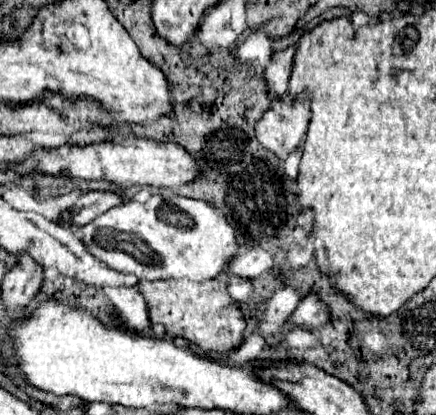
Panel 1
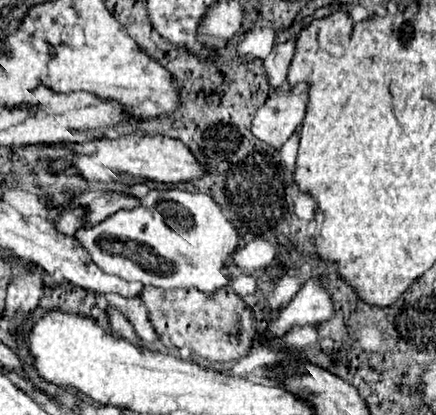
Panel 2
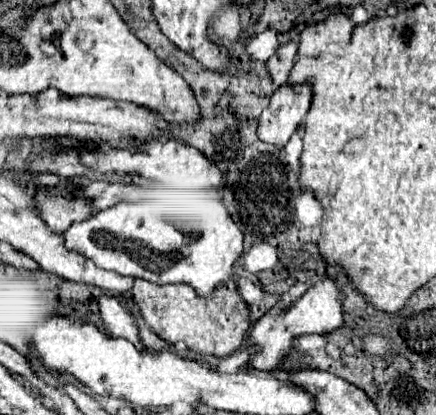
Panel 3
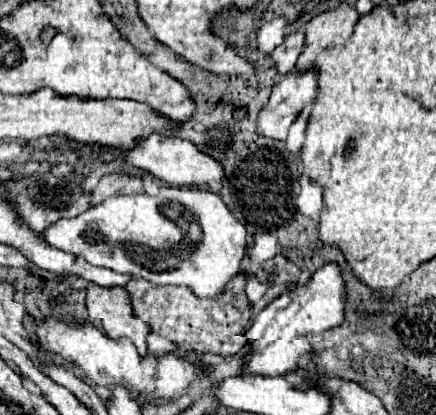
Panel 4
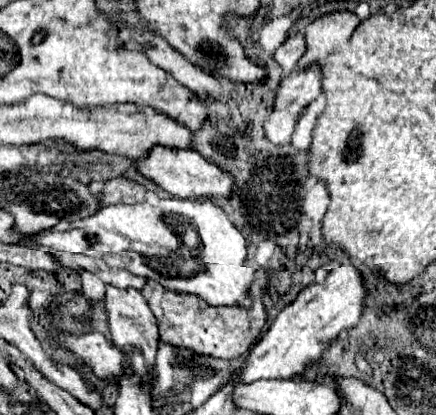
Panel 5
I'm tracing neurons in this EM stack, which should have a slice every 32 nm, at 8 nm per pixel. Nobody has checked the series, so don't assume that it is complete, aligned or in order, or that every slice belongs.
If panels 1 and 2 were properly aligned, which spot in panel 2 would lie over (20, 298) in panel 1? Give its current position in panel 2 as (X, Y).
(25, 299)

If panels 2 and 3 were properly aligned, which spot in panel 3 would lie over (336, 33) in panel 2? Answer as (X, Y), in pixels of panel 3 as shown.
(335, 39)

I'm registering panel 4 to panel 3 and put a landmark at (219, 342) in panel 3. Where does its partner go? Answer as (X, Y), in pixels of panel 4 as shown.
(226, 342)

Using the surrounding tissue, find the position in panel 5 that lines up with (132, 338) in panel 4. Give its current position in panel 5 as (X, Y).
(139, 341)

